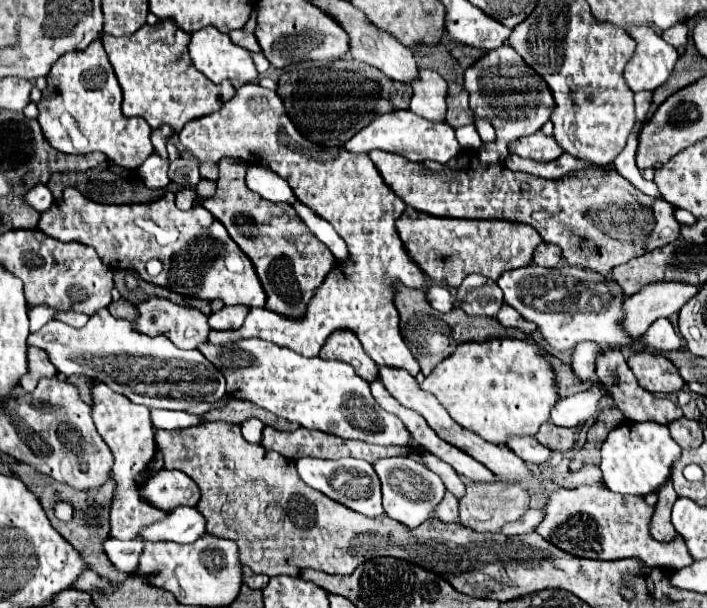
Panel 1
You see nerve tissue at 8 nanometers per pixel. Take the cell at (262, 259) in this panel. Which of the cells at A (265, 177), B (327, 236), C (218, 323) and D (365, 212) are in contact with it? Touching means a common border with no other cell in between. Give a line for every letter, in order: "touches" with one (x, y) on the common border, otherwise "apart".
A: touches (261, 195)
B: touches (314, 234)
C: apart
D: touches (307, 305)

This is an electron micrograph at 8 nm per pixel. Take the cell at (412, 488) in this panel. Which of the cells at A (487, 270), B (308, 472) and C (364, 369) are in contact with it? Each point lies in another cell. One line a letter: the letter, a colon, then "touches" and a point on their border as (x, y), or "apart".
A: apart
B: touches (380, 487)
C: apart

